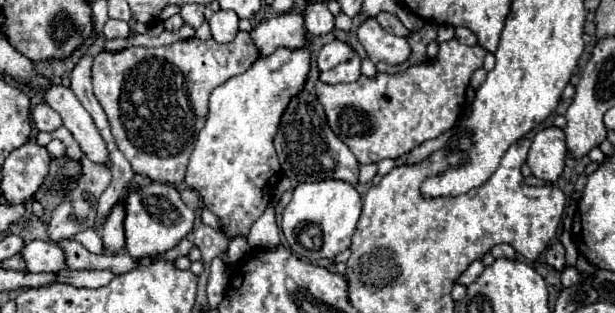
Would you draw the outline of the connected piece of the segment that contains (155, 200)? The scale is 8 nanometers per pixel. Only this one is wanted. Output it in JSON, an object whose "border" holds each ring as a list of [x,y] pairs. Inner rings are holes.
{"border":[[[152,182],[126,200],[126,248],[132,258],[158,256],[172,250],[194,226],[194,212],[180,200],[180,192],[172,184]]]}

